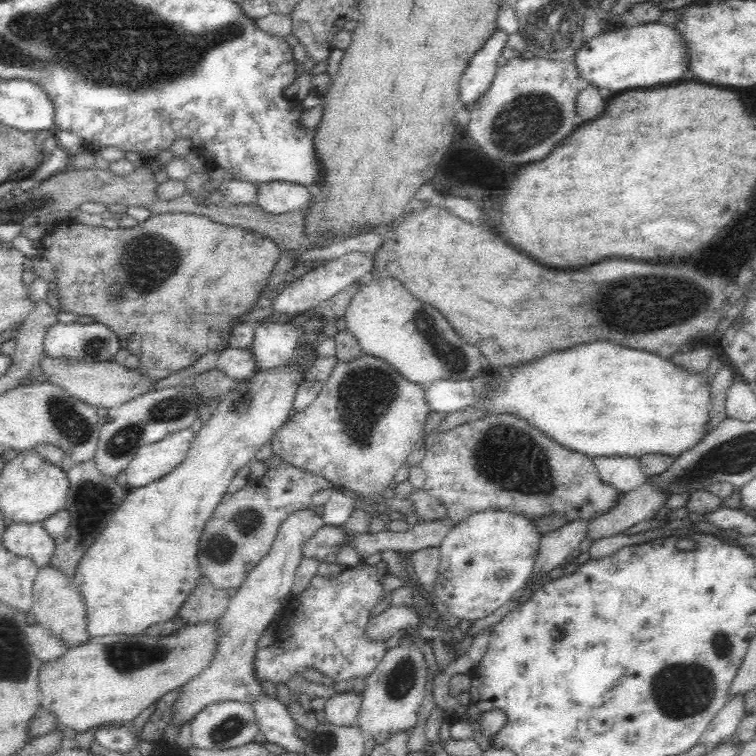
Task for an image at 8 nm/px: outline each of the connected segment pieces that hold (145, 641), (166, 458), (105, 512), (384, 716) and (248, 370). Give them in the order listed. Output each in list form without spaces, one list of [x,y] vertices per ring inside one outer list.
[[[216,622],[214,625],[196,624],[190,625],[187,628],[181,629],[178,633],[172,634],[168,637],[158,638],[149,636],[146,633],[138,634],[137,636],[123,636],[123,635],[109,635],[102,637],[93,637],[90,642],[80,646],[66,649],[64,654],[58,655],[58,658],[50,659],[40,665],[38,671],[38,691],[40,691],[40,707],[48,714],[51,714],[59,725],[72,728],[76,732],[86,732],[92,728],[97,729],[101,725],[108,724],[108,722],[131,722],[142,711],[148,709],[152,704],[155,704],[172,690],[178,690],[189,678],[198,674],[208,663],[213,650],[215,649],[216,642]]]
[[[190,427],[175,430],[172,434],[168,433],[162,440],[141,446],[137,449],[136,456],[125,468],[127,478],[127,488],[140,488],[152,482],[164,478],[166,474],[172,472],[185,458],[195,434]]]
[[[93,460],[72,465],[66,474],[70,479],[70,486],[65,509],[70,513],[71,521],[64,534],[56,539],[55,556],[51,560],[51,568],[73,579],[81,560],[88,553],[88,548],[106,528],[116,510],[120,508],[122,498],[127,494],[115,480],[100,476]]]
[[[405,635],[397,646],[390,647],[383,654],[382,660],[371,670],[366,678],[363,700],[353,724],[370,743],[384,742],[391,734],[413,727],[418,720],[418,710],[424,700],[428,665],[418,645]]]
[[[234,347],[219,351],[215,369],[222,372],[236,382],[248,378],[256,370],[256,362],[249,349],[238,349]]]

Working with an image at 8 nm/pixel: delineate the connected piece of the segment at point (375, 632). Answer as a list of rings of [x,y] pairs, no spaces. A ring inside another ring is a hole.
[[[410,606],[389,607],[375,618],[371,617],[364,639],[368,643],[384,643],[395,633],[407,628],[420,627],[418,614],[415,608]]]

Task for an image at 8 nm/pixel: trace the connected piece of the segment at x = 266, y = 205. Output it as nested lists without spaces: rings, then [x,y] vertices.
[[[272,181],[259,184],[255,202],[265,212],[280,215],[286,212],[306,211],[315,201],[307,186]]]

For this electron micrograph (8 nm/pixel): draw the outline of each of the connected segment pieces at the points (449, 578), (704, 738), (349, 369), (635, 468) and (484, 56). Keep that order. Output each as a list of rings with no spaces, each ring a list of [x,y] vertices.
[[[486,510],[454,525],[444,537],[434,595],[448,607],[453,622],[483,619],[519,595],[532,574],[541,537],[531,522],[521,514]]]
[[[744,695],[727,701],[712,719],[704,734],[697,740],[698,744],[714,746],[721,741],[731,739],[737,734],[738,724],[744,717]]]
[[[363,353],[358,358],[354,358],[354,360],[348,360],[348,362],[338,361],[334,364],[334,368],[331,369],[330,374],[323,380],[322,389],[318,392],[318,396],[303,410],[292,412],[289,415],[284,424],[272,435],[270,448],[272,448],[272,455],[282,458],[285,463],[294,465],[299,469],[304,469],[312,474],[323,476],[334,487],[346,488],[346,490],[362,494],[366,498],[373,498],[373,503],[382,503],[383,496],[380,495],[382,494],[382,490],[385,490],[388,484],[393,481],[396,471],[405,463],[416,444],[424,441],[426,437],[424,428],[426,428],[426,418],[428,418],[430,411],[430,407],[425,399],[424,388],[420,384],[416,384],[416,382],[412,382],[404,377],[397,368],[390,365],[390,362],[381,358],[381,356]]]
[[[631,456],[594,457],[598,476],[625,493],[643,483],[648,477],[639,465],[639,459]]]
[[[497,28],[496,32],[490,36],[490,40],[486,41],[486,44],[482,46],[482,50],[478,50],[478,52],[470,58],[470,62],[466,67],[460,82],[459,106],[470,108],[475,103],[478,103],[482,96],[486,95],[486,92],[490,89],[495,78],[497,71],[497,58],[501,53],[501,48],[506,45],[508,35],[507,32]]]

